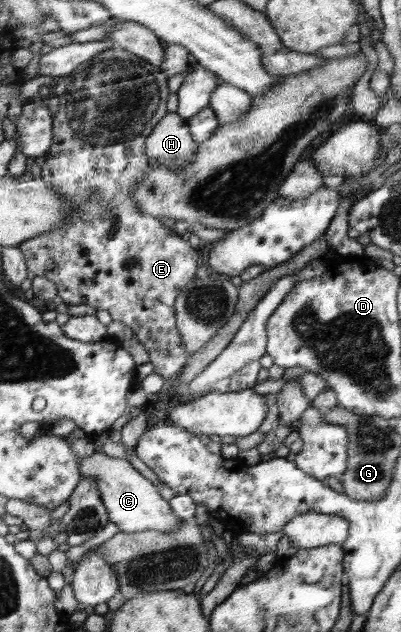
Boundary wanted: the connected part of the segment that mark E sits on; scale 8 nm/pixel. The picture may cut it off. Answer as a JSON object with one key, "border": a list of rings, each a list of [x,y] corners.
{"border":[[[113,44],[113,47],[101,52],[101,54],[97,54],[97,57],[93,57],[87,64],[77,66],[71,77],[67,78],[66,83],[65,92],[59,97],[59,111],[54,120],[53,146],[47,156],[44,156],[45,164],[41,166],[41,176],[53,189],[64,195],[64,200],[76,210],[76,213],[72,216],[72,225],[70,227],[55,229],[35,238],[30,238],[28,241],[23,241],[18,246],[19,250],[24,254],[27,268],[32,276],[45,276],[45,278],[54,282],[57,288],[57,296],[60,296],[68,305],[89,304],[89,306],[93,306],[97,310],[106,310],[111,315],[112,320],[123,322],[127,331],[129,331],[129,335],[134,335],[145,346],[145,350],[150,356],[150,362],[154,366],[154,372],[160,374],[163,378],[171,378],[171,380],[175,378],[177,380],[180,374],[183,373],[184,366],[187,365],[191,354],[188,354],[188,351],[184,349],[186,346],[184,346],[183,335],[180,334],[177,327],[175,304],[179,295],[197,276],[199,254],[182,237],[179,238],[177,234],[171,232],[171,229],[165,228],[157,220],[157,217],[142,213],[140,207],[137,207],[132,199],[133,191],[150,171],[149,158],[147,158],[147,139],[151,136],[152,130],[167,114],[167,108],[165,108],[165,102],[167,102],[167,96],[169,96],[167,75],[158,66],[153,66],[148,60],[141,59],[139,56],[133,55],[132,52],[125,51],[124,48]]]}

